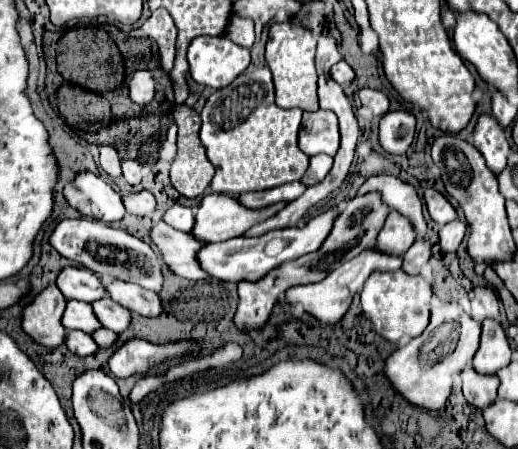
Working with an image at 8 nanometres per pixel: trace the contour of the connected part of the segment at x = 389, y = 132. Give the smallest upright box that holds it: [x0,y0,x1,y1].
[380,111,416,155]

